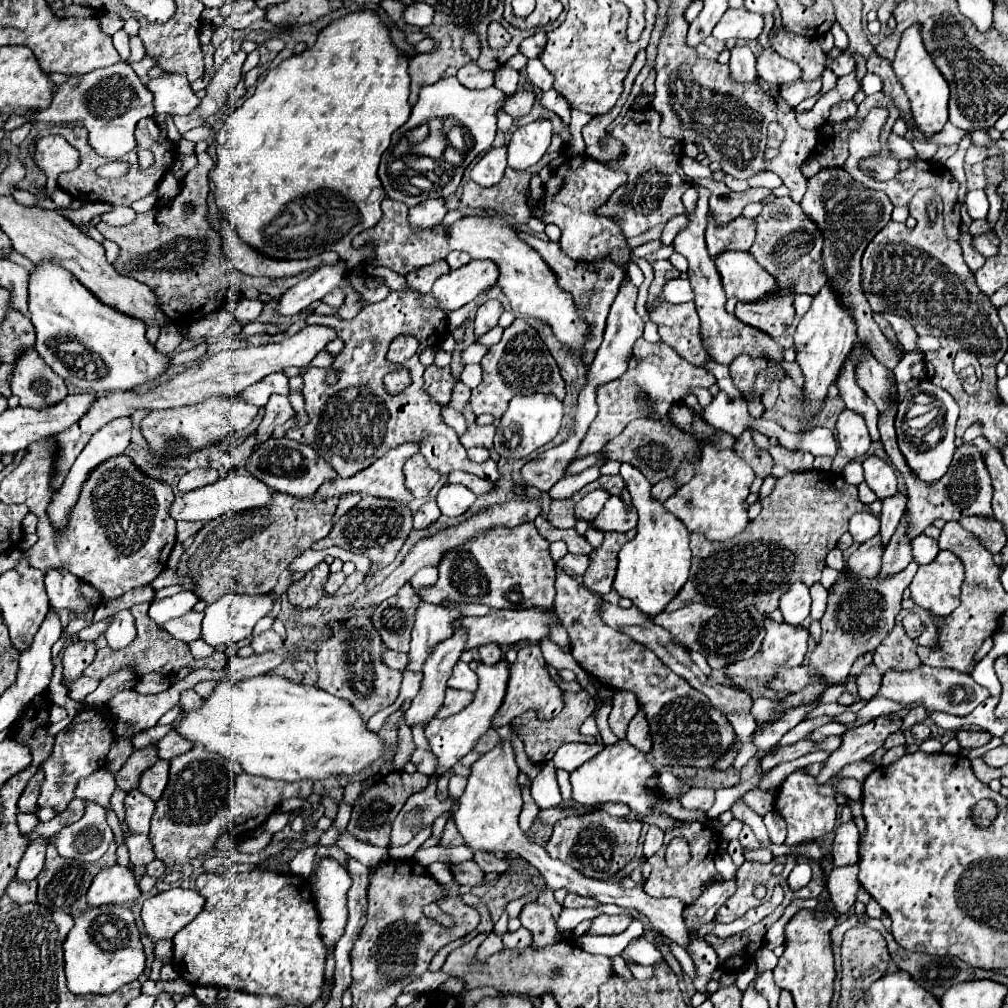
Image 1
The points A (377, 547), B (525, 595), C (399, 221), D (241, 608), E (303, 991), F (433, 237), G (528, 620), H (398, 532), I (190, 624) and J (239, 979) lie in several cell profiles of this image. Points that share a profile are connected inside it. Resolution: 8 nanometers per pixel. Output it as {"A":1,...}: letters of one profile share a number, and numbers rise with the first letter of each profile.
{"A":1,"B":2,"C":3,"D":4,"E":5,"F":3,"G":6,"H":1,"I":7,"J":5}

